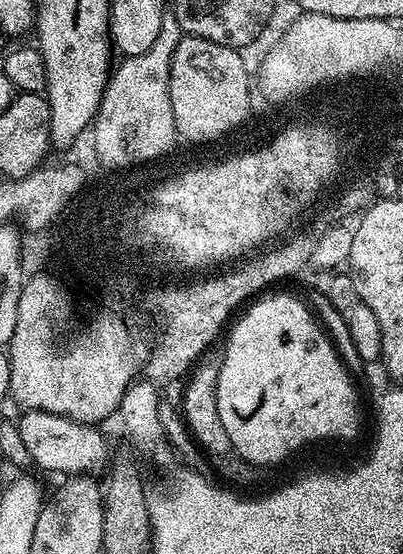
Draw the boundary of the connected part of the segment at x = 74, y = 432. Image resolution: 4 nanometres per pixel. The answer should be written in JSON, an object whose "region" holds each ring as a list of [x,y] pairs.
{"region":[[[30,409],[19,414],[18,428],[26,451],[30,451],[32,465],[41,465],[52,473],[63,475],[91,474],[109,464],[108,441],[99,433],[96,425],[83,425],[62,415]]]}

